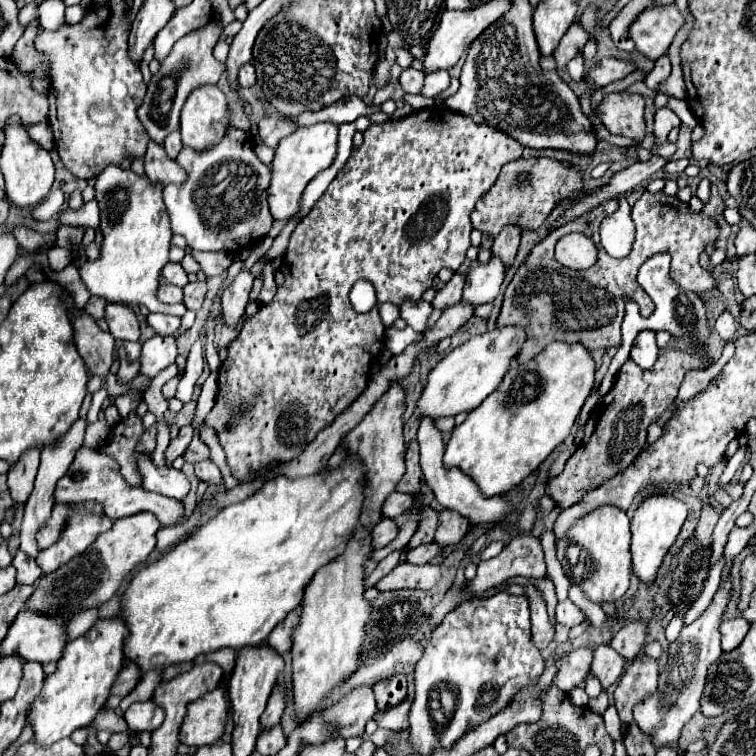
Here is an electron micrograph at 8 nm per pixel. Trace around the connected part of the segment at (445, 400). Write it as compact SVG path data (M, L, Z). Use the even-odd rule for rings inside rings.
M505 326L473 336L465 344L445 354L443 360L429 372L427 384L417 400L415 412L419 420L425 416L431 416L431 420L437 420L441 416L457 416L459 412L471 412L473 408L477 408L499 386L523 342L525 342L523 328Z

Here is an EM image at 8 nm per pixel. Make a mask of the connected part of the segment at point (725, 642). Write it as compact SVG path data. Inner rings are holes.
M733 618L733 620L725 620L721 624L721 648L723 652L735 650L741 640L745 638L749 630L749 622L745 618Z

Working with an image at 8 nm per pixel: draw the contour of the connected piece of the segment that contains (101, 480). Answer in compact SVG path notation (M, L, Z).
M81 446L73 464L69 466L67 474L57 482L55 504L75 504L75 502L87 502L87 500L99 502L103 506L103 510L107 512L107 516L113 520L133 516L137 512L153 512L163 526L173 526L183 516L181 502L177 502L173 498L165 498L161 494L147 492L141 486L133 488L131 484L125 484L125 478L119 472L117 460L113 460L111 456L103 456L97 450Z

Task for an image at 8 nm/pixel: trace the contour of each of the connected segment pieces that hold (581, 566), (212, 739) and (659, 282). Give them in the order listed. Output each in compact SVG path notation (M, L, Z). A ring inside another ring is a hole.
M601 506L583 516L569 528L569 538L577 544L577 552L567 542L555 546L557 558L563 566L565 576L579 584L581 590L597 604L601 602L617 602L629 588L631 578L631 532L629 532L629 518L623 510L615 506Z
M221 686L189 702L187 714L179 728L179 740L189 746L211 746L223 736L227 720L227 698Z
M657 252L651 258L645 260L645 264L639 268L639 284L643 286L643 290L651 296L651 300L655 302L655 312L649 318L637 316L637 312L627 312L625 320L623 320L623 346L631 346L635 336L641 330L665 330L677 338L681 338L685 344L703 344L709 338L709 328L707 328L707 316L705 316L705 302L693 294L693 292L685 292L681 288L677 288L673 284L673 280L669 278L669 264L671 264L671 256L667 252Z

